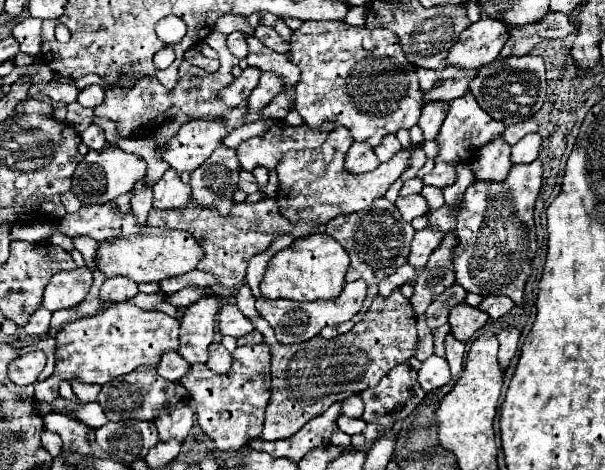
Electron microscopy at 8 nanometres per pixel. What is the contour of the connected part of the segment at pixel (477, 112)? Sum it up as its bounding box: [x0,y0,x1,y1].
[422,92,504,188]

